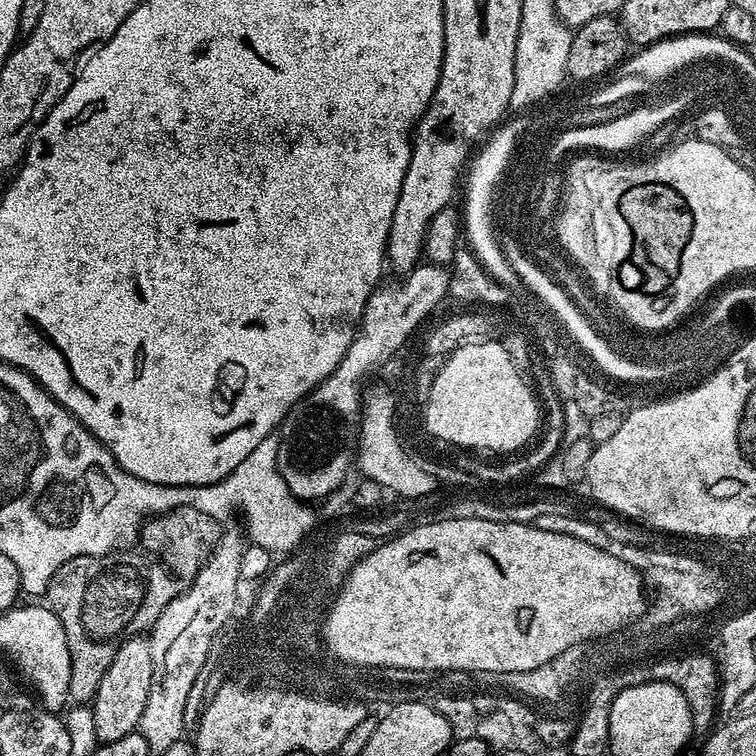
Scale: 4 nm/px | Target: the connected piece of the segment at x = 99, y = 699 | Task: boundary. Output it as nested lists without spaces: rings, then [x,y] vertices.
[[[139,636],[127,637],[121,641],[110,666],[99,680],[98,690],[90,706],[96,739],[100,744],[120,741],[139,727],[152,676],[153,662],[150,658],[148,640]]]

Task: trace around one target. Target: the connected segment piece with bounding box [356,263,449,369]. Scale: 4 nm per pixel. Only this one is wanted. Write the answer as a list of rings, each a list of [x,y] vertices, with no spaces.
[[[425,263],[423,266],[413,268],[401,280],[404,280],[401,284],[386,285],[387,283],[385,283],[383,286],[377,287],[376,291],[372,293],[372,297],[368,299],[368,305],[364,311],[364,318],[361,320],[356,334],[356,338],[366,338],[368,340],[368,350],[366,350],[368,364],[366,364],[366,369],[369,368],[369,365],[377,364],[377,361],[381,361],[396,344],[409,343],[411,336],[408,335],[420,324],[420,308],[422,311],[428,312],[432,308],[432,303],[436,300],[436,292],[432,288],[437,288],[443,294],[449,291],[449,269],[444,266]]]

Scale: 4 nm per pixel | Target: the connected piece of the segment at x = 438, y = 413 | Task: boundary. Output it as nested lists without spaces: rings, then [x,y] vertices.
[[[465,346],[455,357],[447,355],[424,412],[430,434],[460,450],[485,448],[488,452],[516,454],[523,444],[531,442],[532,435],[537,435],[542,423],[542,408],[533,389],[520,384],[506,358],[488,346]]]

